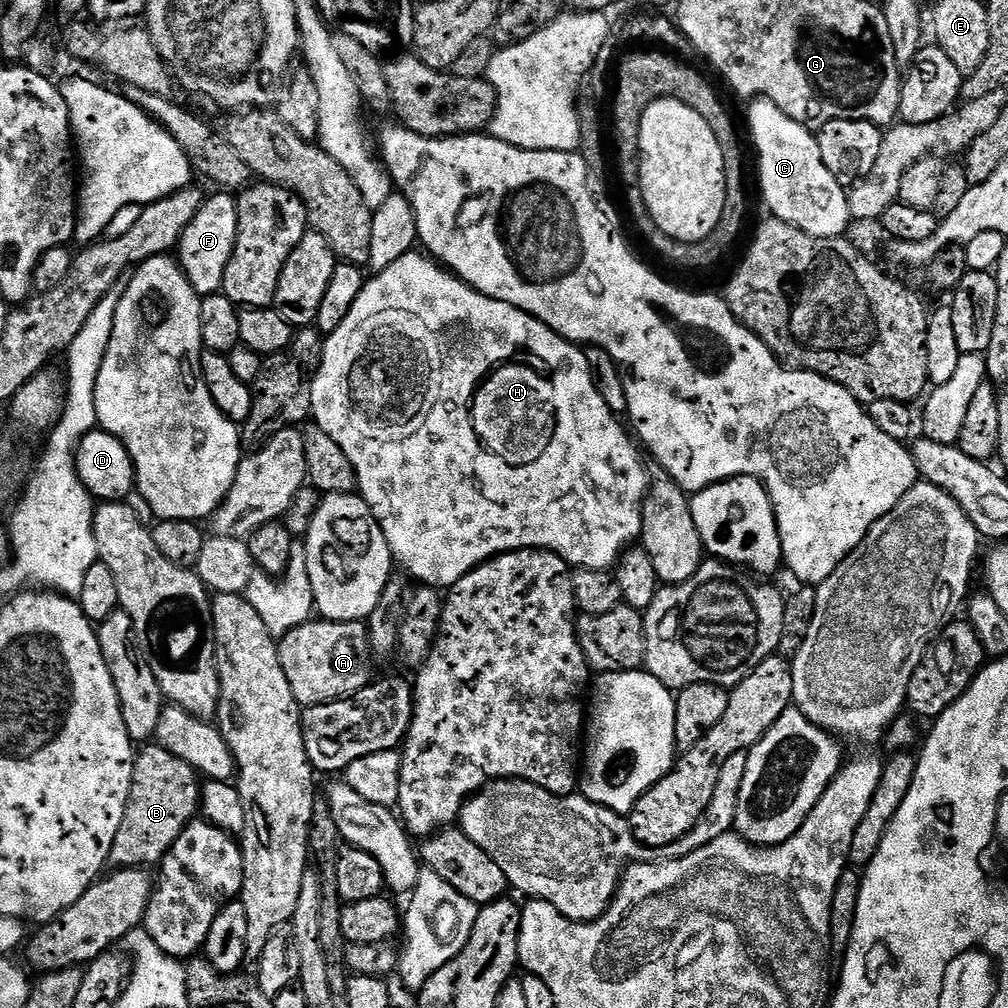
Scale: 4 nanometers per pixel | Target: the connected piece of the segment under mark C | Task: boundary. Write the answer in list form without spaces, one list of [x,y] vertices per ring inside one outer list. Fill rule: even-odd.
[[[763,98],[751,101],[748,128],[760,155],[760,188],[775,219],[793,224],[808,236],[834,238],[847,233],[852,215],[848,209],[845,185],[822,162],[820,141],[804,125],[794,122],[774,102]]]

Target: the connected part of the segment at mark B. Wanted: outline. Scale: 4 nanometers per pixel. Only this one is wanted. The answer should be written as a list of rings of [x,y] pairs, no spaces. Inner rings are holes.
[[[152,742],[140,749],[134,756],[136,765],[132,771],[126,814],[122,826],[118,826],[118,834],[114,834],[114,846],[110,846],[108,855],[108,864],[116,870],[159,865],[170,846],[178,842],[178,834],[182,834],[200,812],[202,780],[196,769],[170,754],[161,744]]]

